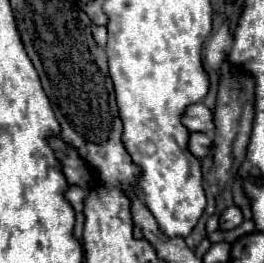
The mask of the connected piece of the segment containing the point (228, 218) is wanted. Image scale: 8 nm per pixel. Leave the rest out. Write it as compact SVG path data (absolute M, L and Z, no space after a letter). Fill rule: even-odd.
M229 207L229 209L221 215L221 225L219 225L219 227L221 227L223 231L229 231L229 229L239 227L241 221L243 221L241 209L239 209L239 207Z

